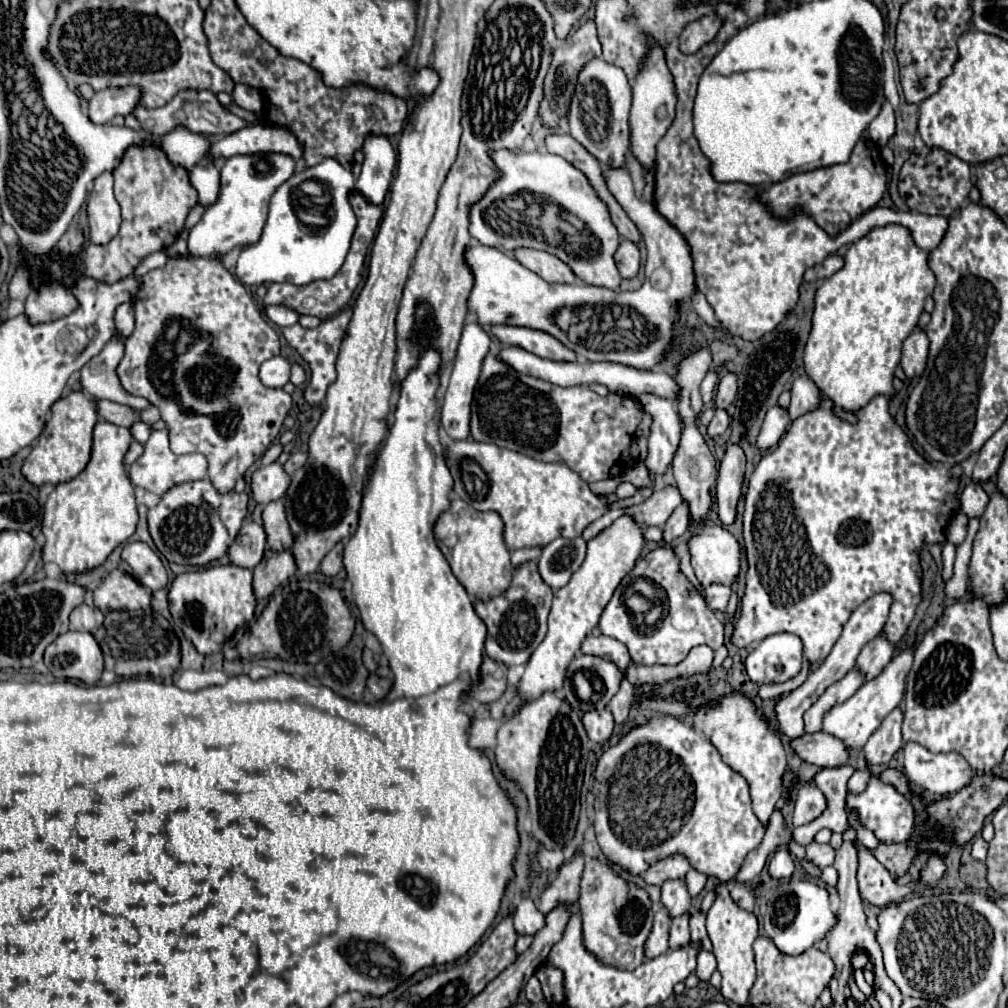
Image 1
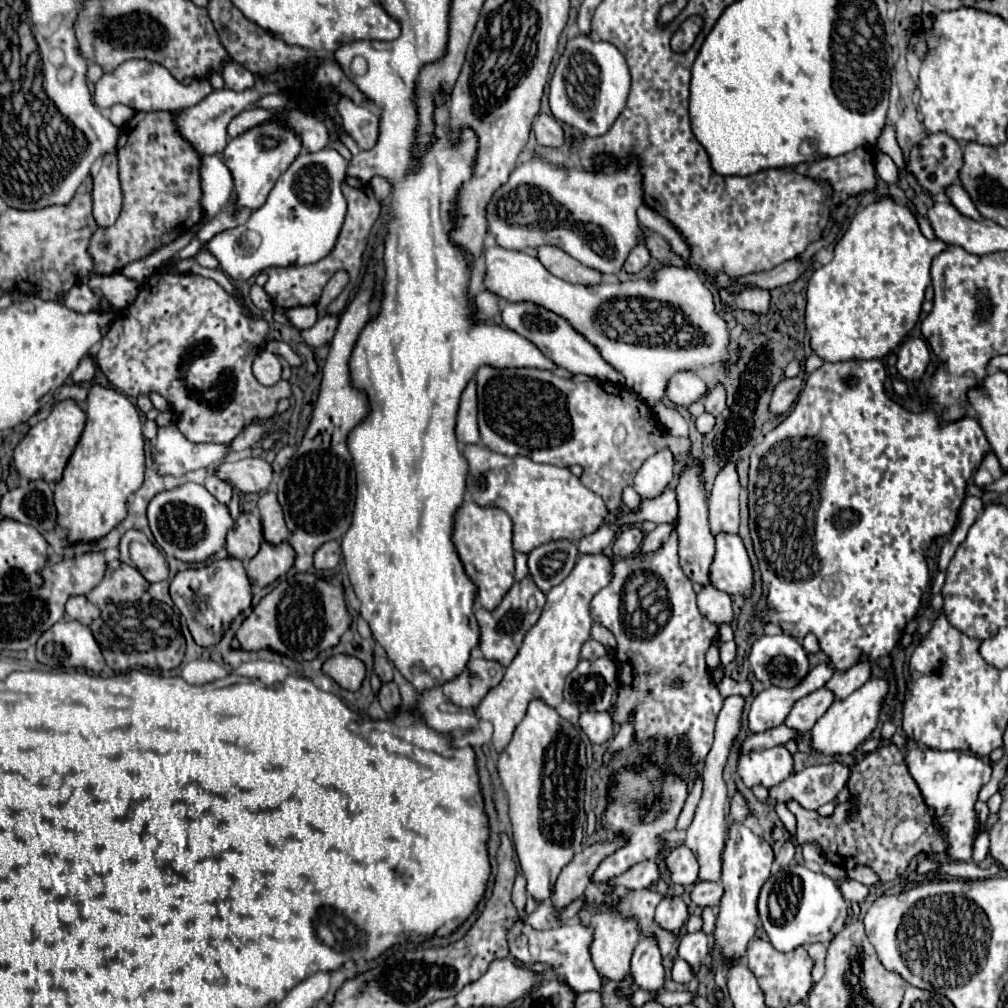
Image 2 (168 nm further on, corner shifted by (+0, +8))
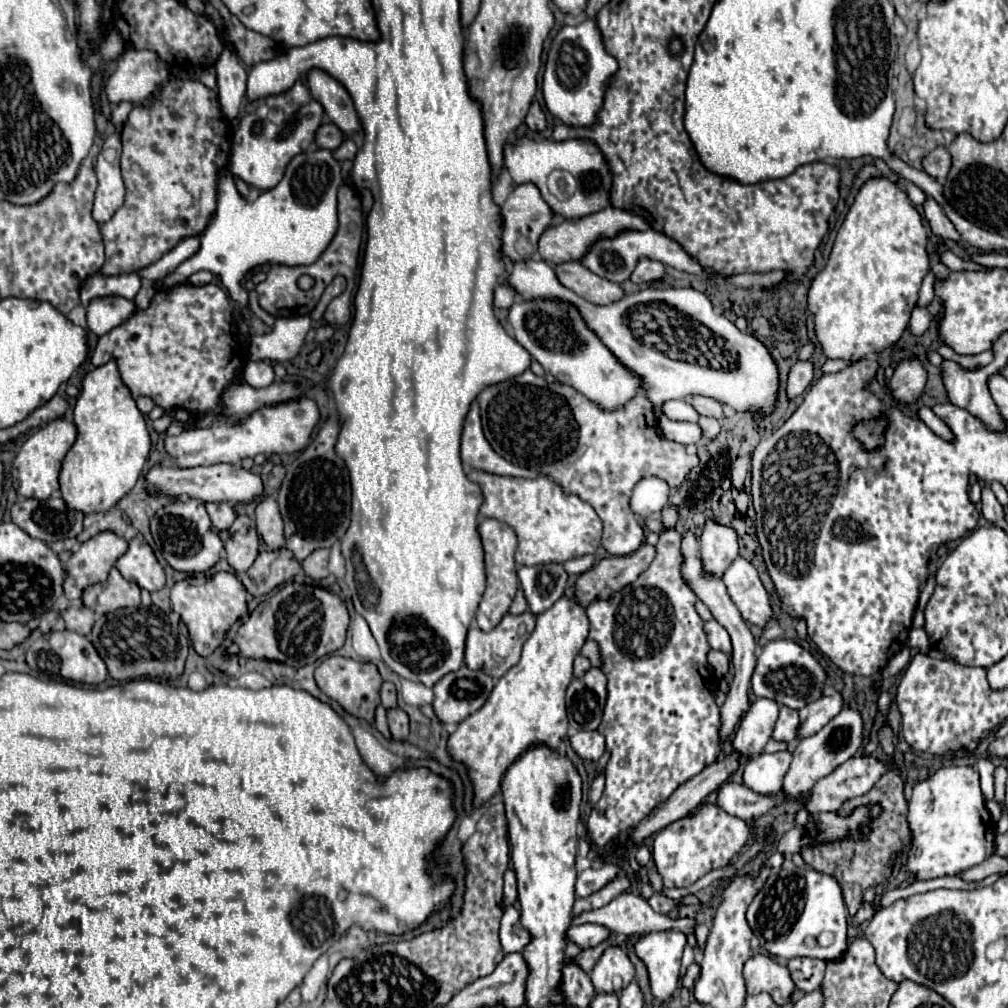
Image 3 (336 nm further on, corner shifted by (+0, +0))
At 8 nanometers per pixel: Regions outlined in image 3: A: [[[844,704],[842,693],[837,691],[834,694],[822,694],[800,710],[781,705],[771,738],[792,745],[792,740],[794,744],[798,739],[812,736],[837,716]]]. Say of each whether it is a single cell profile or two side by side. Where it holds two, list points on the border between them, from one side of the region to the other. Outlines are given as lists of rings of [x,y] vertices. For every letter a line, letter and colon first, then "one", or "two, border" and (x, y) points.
A: two, border (799, 710), (799, 726), (796, 729), (796, 735), (799, 738)

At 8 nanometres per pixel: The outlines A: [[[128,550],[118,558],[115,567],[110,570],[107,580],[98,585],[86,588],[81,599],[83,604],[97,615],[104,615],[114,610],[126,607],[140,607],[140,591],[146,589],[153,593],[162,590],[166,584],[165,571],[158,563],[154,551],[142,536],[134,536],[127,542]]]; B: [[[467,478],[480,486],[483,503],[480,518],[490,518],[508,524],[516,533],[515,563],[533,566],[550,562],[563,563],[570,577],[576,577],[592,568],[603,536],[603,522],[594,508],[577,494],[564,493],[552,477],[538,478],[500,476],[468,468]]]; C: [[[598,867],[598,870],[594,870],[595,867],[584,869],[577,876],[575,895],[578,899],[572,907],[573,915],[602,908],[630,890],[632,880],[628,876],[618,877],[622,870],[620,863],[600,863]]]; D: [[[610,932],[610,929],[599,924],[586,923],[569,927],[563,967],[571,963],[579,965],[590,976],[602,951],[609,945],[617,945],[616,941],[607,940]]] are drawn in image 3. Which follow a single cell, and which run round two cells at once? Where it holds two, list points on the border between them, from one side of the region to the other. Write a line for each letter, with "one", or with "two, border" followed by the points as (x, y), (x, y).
A: two, border (115, 567), (124, 577), (134, 581), (141, 588)
B: two, border (595, 553), (590, 552), (577, 555), (563, 563)
C: two, border (617, 877), (590, 895), (578, 898)
D: two, border (607, 940), (594, 947), (579, 947), (573, 943), (567, 943)

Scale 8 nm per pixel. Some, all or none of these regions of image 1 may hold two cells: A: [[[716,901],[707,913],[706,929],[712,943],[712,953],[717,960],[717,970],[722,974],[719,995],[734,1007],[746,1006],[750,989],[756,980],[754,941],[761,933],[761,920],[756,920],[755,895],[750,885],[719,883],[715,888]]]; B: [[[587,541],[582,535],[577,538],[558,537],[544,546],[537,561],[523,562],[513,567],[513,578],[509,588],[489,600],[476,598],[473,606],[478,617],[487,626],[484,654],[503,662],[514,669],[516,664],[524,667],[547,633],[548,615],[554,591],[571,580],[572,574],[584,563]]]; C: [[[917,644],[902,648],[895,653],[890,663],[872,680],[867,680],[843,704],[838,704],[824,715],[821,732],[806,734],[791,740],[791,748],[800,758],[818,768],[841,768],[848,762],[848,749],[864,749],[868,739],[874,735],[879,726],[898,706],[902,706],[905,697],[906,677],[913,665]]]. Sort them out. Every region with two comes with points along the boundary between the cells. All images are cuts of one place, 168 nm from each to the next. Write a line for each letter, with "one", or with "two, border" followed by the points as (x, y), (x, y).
A: two, border (726, 884), (729, 895), (741, 907), (753, 912)
B: two, border (537, 561), (539, 575), (554, 590)
C: two, border (822, 731), (835, 735), (848, 748)

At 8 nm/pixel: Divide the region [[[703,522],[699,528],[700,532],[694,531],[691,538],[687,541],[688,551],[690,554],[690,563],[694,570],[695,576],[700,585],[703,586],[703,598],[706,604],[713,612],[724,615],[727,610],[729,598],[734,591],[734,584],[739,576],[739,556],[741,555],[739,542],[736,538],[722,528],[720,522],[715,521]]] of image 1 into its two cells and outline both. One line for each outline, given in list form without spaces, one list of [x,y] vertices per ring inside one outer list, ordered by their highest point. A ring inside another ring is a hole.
[[[715,521],[716,524],[712,524],[713,522],[700,524],[699,528],[702,528],[702,530],[700,532],[694,531],[691,538],[688,539],[690,563],[701,586],[706,587],[713,583],[734,586],[740,568],[739,556],[741,552],[739,542],[728,530],[722,528],[723,525],[720,522]]]
[[[713,583],[703,587],[703,598],[713,612],[724,615],[734,586]]]

